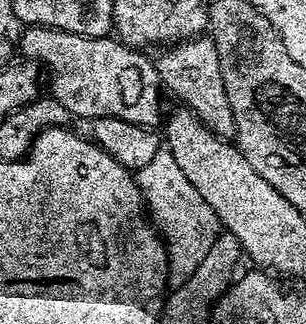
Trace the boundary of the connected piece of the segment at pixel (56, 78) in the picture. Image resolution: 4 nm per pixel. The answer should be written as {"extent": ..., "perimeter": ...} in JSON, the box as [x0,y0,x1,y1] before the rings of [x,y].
{"extent":[16,26,163,127],"perimeter":[[[29,26],[22,31],[22,39],[17,39],[16,46],[23,59],[37,64],[50,77],[49,97],[64,104],[67,115],[85,120],[96,118],[115,118],[128,120],[128,124],[137,126],[157,127],[163,121],[162,94],[158,67],[153,61],[145,58],[143,51],[131,48],[125,42],[114,36],[89,38],[88,36],[73,35],[72,32],[54,30],[52,27]]]}

